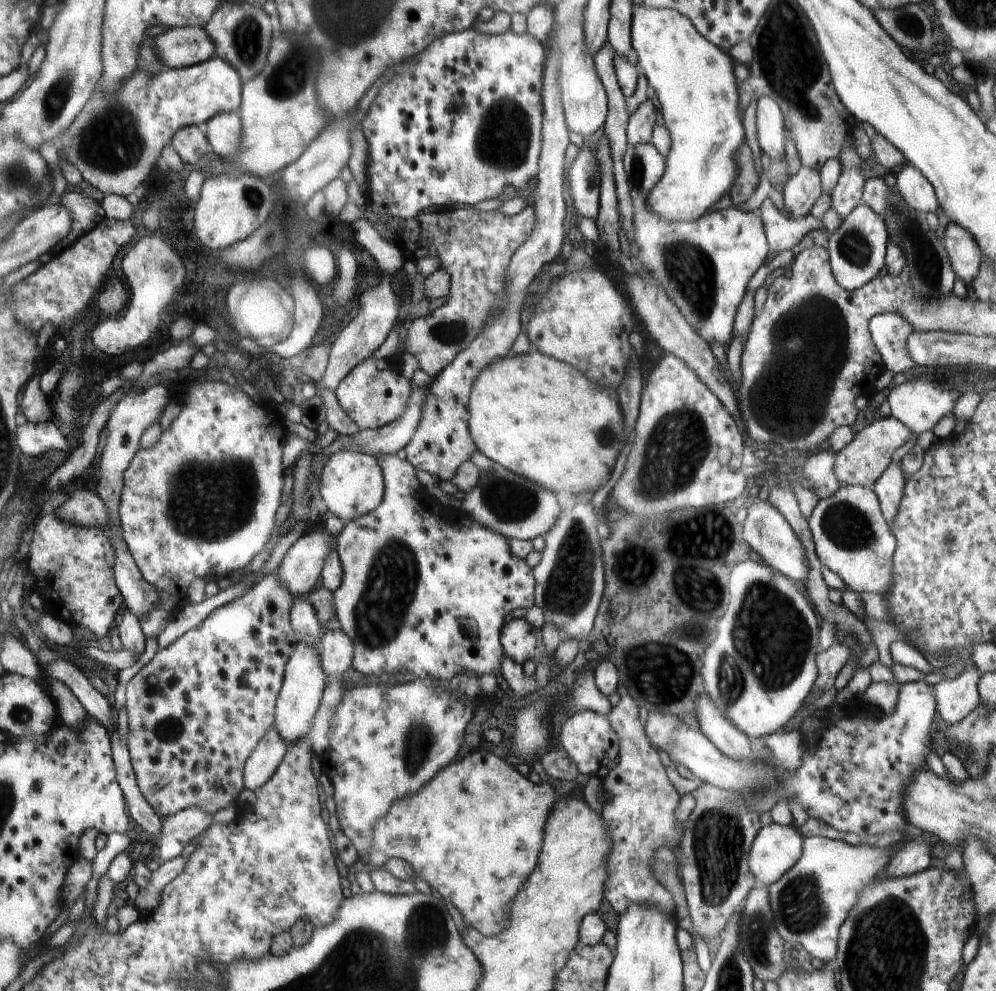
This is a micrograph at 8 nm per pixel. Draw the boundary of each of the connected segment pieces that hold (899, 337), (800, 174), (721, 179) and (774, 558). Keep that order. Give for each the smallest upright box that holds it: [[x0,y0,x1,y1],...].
[[869,312,916,374],[782,165,821,219],[630,5,745,222],[743,500,808,584]]

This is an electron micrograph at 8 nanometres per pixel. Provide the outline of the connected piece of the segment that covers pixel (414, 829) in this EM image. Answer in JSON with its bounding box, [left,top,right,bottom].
[365,752,556,936]

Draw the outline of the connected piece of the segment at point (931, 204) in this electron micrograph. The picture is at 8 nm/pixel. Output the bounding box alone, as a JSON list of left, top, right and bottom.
[896,163,938,213]

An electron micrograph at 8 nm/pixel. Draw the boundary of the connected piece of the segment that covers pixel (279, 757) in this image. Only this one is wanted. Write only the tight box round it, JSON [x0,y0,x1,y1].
[243,724,289,792]

